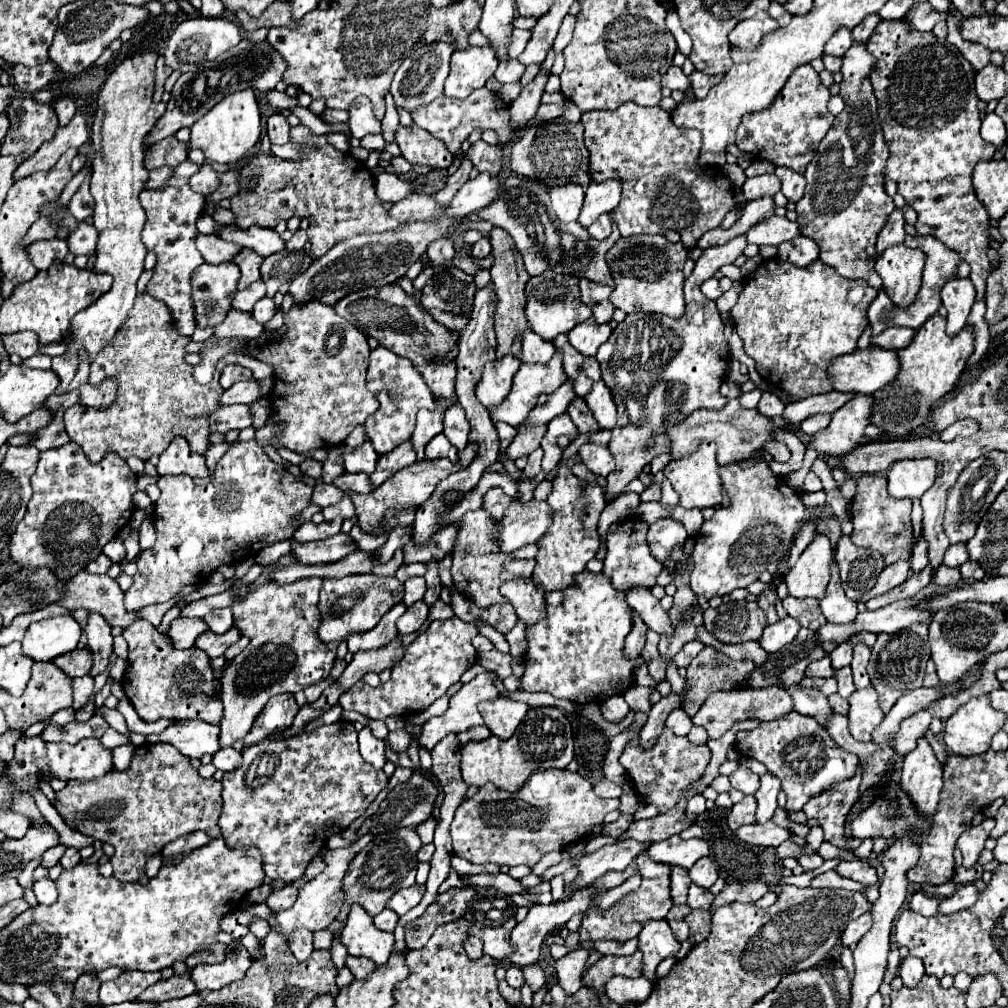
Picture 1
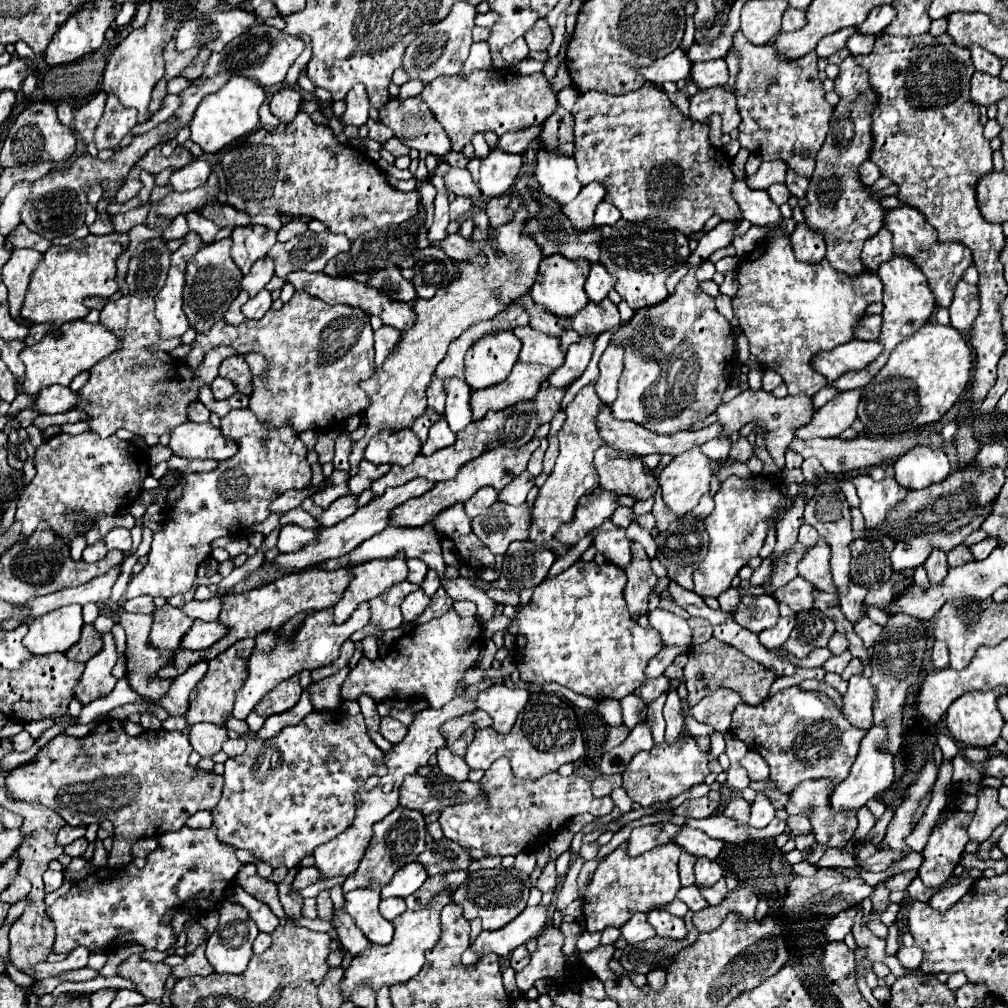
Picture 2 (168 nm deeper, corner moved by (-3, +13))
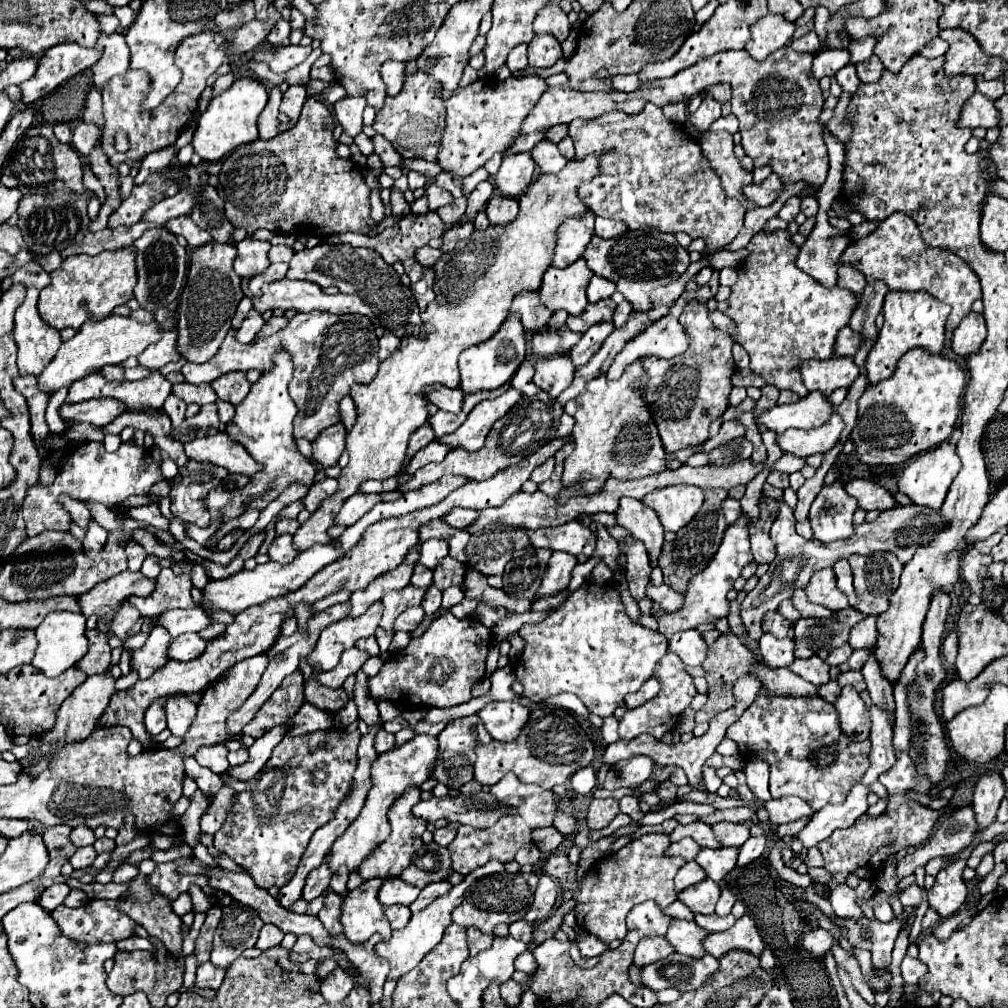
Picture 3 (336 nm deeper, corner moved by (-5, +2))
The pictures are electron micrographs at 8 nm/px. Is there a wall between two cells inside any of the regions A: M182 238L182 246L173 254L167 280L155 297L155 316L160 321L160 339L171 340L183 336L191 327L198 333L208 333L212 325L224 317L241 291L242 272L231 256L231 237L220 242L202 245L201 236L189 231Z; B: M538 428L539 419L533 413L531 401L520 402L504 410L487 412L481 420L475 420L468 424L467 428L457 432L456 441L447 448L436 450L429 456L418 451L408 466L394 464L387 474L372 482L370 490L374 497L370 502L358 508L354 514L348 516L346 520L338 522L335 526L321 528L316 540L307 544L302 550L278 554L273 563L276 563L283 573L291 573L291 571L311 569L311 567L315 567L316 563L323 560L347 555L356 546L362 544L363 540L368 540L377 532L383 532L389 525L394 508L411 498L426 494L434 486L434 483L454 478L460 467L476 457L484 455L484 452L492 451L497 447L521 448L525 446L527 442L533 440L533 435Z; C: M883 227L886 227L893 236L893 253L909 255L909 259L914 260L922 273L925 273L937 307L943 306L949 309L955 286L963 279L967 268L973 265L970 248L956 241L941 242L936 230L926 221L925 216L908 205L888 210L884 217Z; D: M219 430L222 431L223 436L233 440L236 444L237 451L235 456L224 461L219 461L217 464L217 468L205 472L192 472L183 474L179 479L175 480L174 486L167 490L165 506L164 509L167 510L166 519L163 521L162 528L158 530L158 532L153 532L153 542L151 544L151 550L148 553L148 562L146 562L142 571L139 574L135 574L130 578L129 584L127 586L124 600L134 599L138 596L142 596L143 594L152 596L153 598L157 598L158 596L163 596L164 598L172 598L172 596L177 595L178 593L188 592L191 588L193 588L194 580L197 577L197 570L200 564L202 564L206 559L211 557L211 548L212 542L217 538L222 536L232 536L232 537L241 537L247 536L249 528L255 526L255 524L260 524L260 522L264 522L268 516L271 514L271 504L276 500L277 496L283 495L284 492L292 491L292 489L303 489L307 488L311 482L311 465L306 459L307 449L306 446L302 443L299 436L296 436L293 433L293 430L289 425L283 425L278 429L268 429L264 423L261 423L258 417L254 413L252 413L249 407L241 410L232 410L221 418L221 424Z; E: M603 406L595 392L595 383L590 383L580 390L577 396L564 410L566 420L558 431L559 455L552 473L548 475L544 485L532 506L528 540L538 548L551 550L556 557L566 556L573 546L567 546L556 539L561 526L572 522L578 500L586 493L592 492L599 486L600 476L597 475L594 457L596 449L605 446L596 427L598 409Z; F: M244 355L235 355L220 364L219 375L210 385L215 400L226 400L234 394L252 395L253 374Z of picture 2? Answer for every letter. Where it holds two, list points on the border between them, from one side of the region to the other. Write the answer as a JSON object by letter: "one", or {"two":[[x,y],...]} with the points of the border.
{"A":{"two":[[202,245],[187,262],[184,275],[182,308],[191,326]]},"B":{"two":[[433,483],[424,477],[415,477],[406,483],[388,487],[381,495],[373,499]]},"C":"one","D":"one","E":"one","F":{"two":[[219,374],[221,377],[229,379],[239,392]]}}

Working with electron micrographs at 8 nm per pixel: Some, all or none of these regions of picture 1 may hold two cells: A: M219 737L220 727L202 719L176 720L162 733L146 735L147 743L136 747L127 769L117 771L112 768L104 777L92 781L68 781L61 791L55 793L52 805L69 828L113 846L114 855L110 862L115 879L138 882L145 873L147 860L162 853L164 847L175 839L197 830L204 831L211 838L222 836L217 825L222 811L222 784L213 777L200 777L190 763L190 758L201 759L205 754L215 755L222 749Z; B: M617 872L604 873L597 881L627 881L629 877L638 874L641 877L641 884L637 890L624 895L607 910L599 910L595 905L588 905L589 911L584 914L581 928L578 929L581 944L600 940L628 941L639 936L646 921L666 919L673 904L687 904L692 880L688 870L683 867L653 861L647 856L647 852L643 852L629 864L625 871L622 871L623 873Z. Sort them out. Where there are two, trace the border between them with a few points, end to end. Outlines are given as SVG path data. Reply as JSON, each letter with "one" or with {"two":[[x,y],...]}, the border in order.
{"A":{"two":[[147,743],[164,742],[171,744],[189,758]]},"B":{"two":[[672,866],[669,875],[669,888],[670,896],[674,903]]}}

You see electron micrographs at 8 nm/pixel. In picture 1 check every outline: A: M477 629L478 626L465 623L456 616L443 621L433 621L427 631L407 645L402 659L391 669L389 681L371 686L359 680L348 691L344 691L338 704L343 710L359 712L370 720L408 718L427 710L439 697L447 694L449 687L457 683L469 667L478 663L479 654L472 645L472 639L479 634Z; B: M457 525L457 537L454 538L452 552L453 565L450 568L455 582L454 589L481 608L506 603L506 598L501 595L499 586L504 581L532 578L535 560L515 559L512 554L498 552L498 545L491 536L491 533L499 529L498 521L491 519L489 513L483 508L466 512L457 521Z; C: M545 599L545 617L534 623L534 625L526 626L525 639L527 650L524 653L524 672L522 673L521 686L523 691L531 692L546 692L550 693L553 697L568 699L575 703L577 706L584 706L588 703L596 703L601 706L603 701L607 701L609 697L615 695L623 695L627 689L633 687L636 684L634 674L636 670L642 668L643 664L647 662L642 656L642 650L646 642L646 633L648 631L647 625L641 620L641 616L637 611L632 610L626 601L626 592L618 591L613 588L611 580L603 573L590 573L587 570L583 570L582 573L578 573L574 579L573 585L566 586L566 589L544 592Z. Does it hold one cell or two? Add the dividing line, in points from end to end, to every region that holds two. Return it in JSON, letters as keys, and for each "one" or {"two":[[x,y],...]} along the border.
{"A":"one","B":"one","C":{"two":[[632,610],[631,627],[624,637],[623,652],[630,657],[641,656]]}}

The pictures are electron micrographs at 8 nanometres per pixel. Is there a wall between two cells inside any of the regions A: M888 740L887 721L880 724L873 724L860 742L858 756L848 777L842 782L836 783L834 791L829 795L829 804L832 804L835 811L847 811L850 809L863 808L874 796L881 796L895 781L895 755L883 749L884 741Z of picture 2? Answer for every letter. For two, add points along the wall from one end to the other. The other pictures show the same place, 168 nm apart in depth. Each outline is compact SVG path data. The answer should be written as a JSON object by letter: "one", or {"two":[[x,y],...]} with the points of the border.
{"A":"one"}

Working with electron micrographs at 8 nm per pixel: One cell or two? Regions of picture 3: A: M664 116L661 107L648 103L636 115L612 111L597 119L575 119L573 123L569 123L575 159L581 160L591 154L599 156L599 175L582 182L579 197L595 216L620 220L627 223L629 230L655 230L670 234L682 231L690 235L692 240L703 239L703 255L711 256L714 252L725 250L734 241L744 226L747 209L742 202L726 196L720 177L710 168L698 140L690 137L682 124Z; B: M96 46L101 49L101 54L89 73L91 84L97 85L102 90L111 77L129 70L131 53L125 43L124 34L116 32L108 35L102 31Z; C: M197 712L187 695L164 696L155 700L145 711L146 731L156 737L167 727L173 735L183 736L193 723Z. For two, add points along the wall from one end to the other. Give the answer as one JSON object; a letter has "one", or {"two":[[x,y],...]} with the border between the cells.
{"A":"one","B":"one","C":{"two":[[168,697],[164,704],[166,726]]}}

